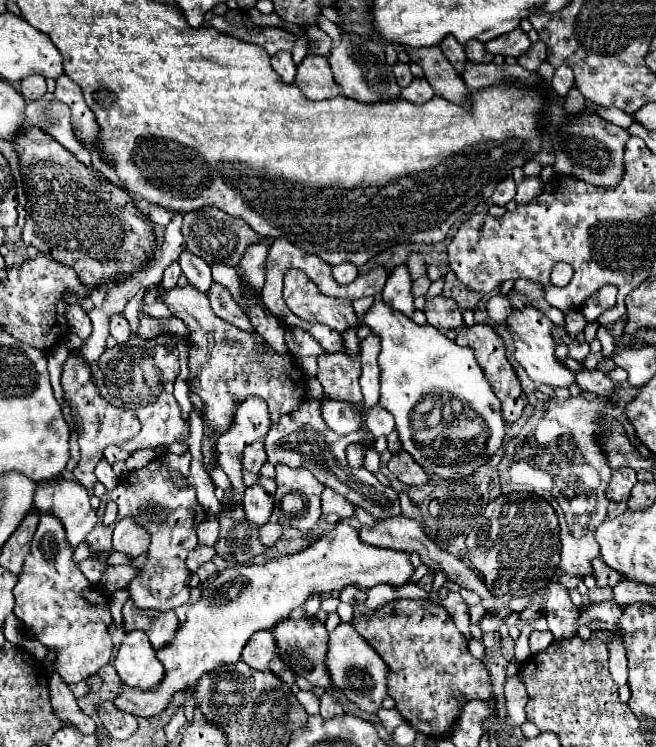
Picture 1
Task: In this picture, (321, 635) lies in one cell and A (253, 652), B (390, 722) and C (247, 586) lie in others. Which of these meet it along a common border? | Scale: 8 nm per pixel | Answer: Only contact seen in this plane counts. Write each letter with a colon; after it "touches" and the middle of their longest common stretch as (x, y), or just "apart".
A: touches (274, 640)
B: apart
C: touches (284, 618)

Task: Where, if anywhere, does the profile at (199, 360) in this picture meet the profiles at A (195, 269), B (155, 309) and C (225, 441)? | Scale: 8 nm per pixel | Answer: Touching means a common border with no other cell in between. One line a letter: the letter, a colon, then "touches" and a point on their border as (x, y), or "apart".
A: touches (197, 289)
B: touches (166, 305)
C: touches (244, 400)

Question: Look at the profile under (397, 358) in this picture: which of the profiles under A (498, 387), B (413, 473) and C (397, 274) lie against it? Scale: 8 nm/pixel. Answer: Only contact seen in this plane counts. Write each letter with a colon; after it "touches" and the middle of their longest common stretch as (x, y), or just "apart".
A: touches (486, 377)
B: touches (413, 458)
C: touches (395, 309)

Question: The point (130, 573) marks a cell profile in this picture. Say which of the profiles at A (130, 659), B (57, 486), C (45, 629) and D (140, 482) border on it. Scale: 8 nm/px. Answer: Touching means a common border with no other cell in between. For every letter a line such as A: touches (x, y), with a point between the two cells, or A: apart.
A: apart
B: apart
C: touches (102, 591)
D: touches (133, 579)

